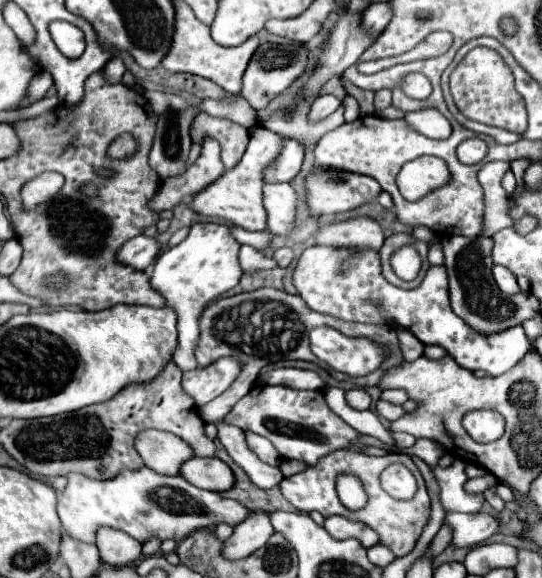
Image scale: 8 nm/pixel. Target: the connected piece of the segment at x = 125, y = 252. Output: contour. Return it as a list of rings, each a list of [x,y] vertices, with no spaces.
[[[140,234],[122,246],[122,250],[118,252],[118,260],[136,270],[146,270],[156,262],[160,254],[162,254],[162,246],[158,238]]]

